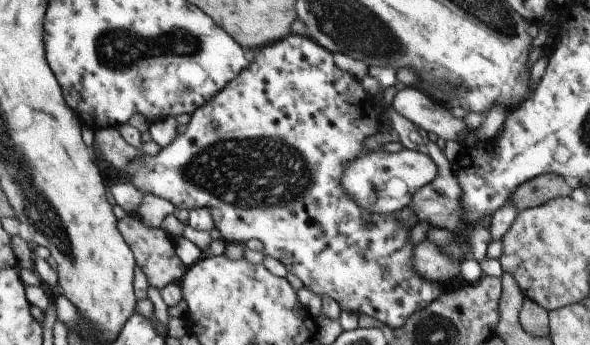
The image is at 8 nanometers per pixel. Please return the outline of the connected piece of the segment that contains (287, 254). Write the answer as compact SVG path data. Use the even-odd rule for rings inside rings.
M292 33L284 41L276 41L276 43L265 45L264 48L259 48L259 52L249 68L245 69L236 80L231 81L226 89L218 92L216 97L208 100L208 103L198 109L194 115L191 115L187 130L178 134L170 145L162 148L157 155L148 155L140 150L140 159L134 163L134 167L128 171L125 179L134 183L143 192L154 193L154 195L168 199L176 207L186 209L188 212L196 208L210 209L214 215L214 221L217 222L217 229L221 232L225 242L246 245L247 241L254 238L259 239L264 243L264 252L267 255L284 264L288 273L294 273L301 280L301 284L317 296L327 296L338 301L343 311L369 315L389 328L398 329L404 327L414 313L428 308L434 300L446 292L448 282L428 281L414 272L412 255L414 255L416 243L410 241L412 228L402 227L394 214L374 215L368 209L362 209L354 201L354 197L350 197L350 193L346 193L346 189L342 187L342 177L346 177L346 167L352 161L358 161L358 157L362 157L366 153L374 153L374 150L364 148L364 139L383 131L382 115L381 104L377 96L364 91L359 79L342 71L334 63L334 55L329 49L308 35Z

